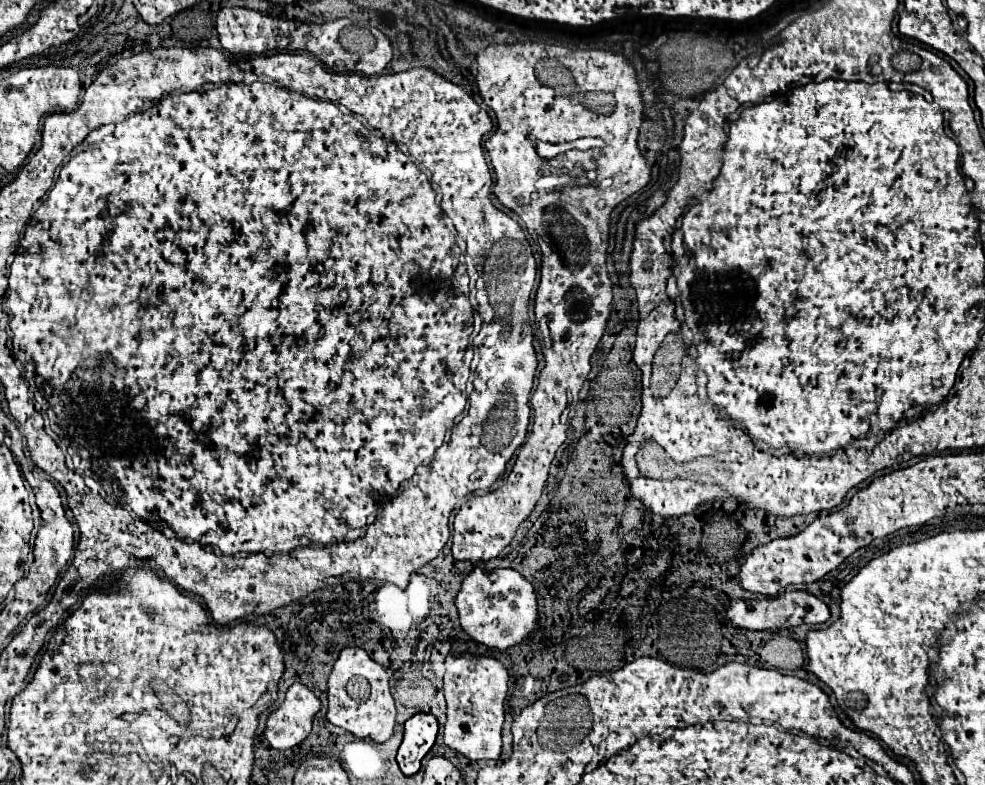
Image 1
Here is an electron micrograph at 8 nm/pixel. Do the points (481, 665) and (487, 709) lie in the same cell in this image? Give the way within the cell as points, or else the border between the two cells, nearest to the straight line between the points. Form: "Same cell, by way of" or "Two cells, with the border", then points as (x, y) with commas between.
Same cell, by way of (482, 687)

